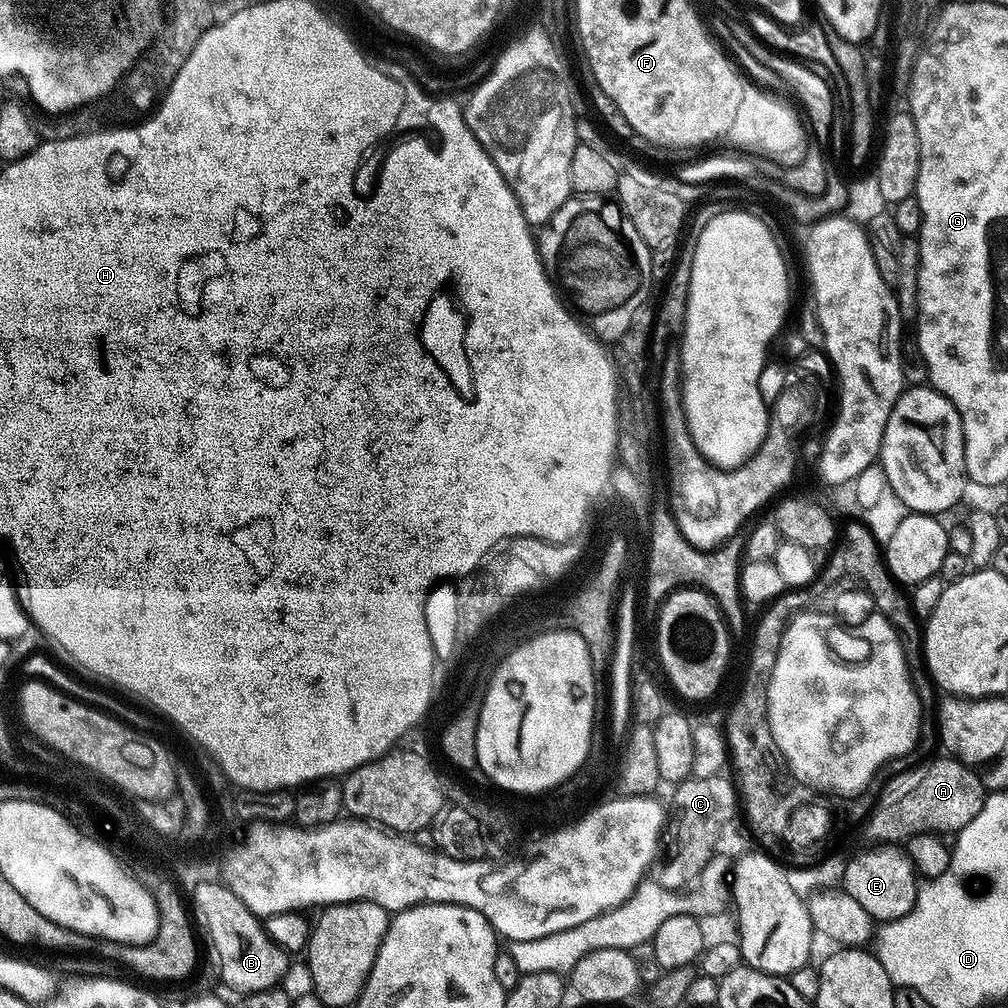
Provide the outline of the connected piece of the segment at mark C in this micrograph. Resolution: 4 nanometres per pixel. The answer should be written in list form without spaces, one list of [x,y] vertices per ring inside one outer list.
[[[724,774],[714,778],[692,776],[675,785],[673,792],[676,793],[672,796],[672,808],[670,804],[670,815],[666,820],[666,839],[662,844],[664,865],[662,860],[655,869],[654,878],[666,890],[678,892],[687,889],[687,884],[695,885],[711,865],[708,863],[713,862],[713,839],[732,809],[738,805],[738,793],[735,783]]]

